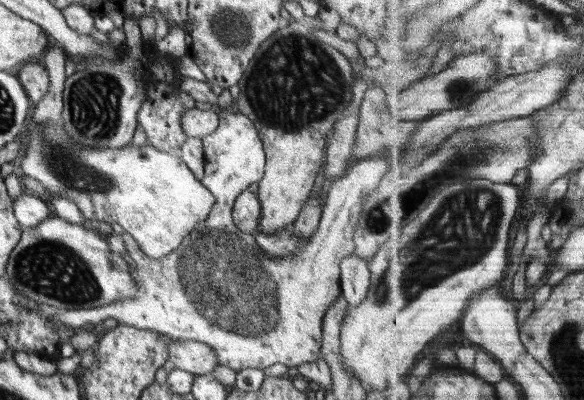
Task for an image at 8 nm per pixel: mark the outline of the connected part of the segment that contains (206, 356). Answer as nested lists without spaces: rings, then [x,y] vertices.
[[[170,340],[168,341],[170,363],[176,369],[196,375],[211,374],[219,365],[217,353],[212,346],[198,341]]]

